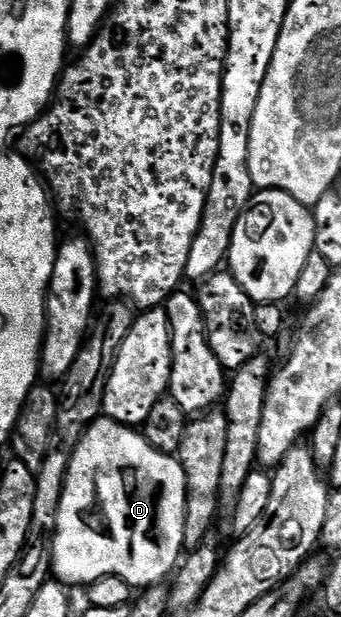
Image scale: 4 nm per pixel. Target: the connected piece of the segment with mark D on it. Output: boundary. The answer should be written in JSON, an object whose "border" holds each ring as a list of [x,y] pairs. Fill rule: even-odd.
{"border":[[[106,417],[96,419],[71,452],[65,489],[61,493],[61,509],[50,540],[54,578],[64,585],[90,585],[101,577],[121,577],[132,589],[162,584],[163,578],[176,570],[185,551],[186,504],[185,469],[181,469],[175,455],[153,449],[142,430]]]}

